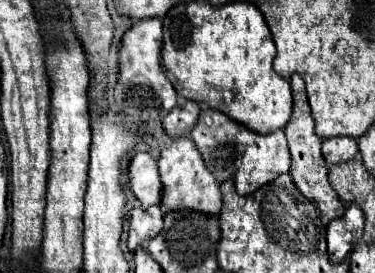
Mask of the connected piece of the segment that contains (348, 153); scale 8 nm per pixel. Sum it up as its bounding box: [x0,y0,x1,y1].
[323,136,357,164]

